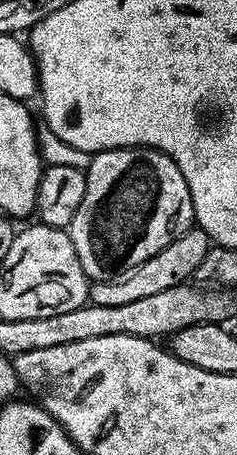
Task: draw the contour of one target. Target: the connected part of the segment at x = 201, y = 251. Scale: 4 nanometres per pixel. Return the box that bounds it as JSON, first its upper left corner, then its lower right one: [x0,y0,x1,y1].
[89,226,213,306]

